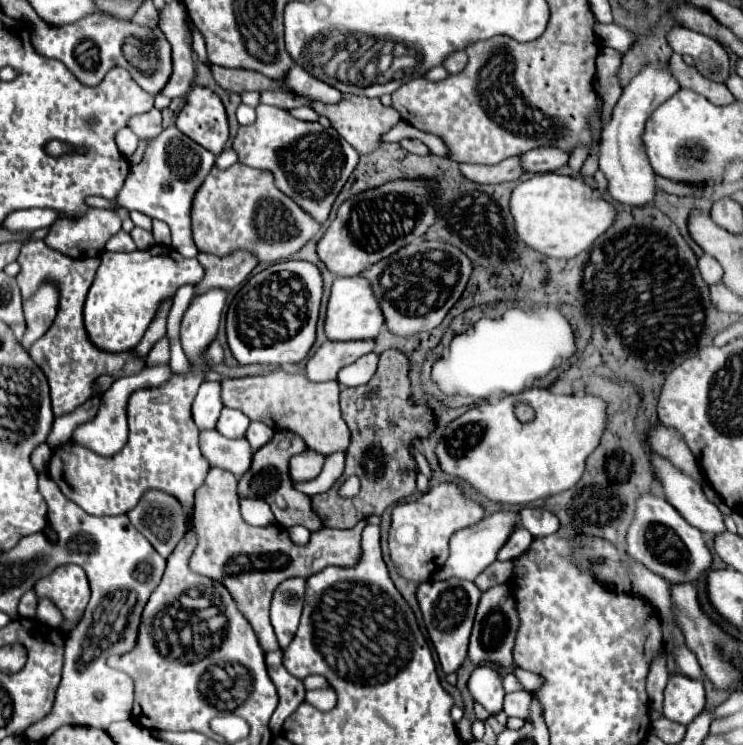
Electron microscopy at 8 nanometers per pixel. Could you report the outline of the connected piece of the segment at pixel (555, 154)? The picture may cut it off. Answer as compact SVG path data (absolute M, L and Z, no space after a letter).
M542 146L538 150L530 150L522 154L522 166L530 174L544 174L566 166L568 158L570 158L570 152L558 150L554 146Z

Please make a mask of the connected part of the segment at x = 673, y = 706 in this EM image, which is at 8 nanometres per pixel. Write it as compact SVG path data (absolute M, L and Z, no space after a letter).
M676 674L668 680L664 690L664 716L672 722L688 726L704 708L704 686L698 680L690 680Z

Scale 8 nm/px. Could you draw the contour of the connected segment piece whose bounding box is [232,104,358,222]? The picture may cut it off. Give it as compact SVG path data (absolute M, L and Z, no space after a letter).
M260 104L256 112L256 122L250 126L240 126L232 144L238 152L238 162L258 170L270 170L276 186L286 196L296 196L298 206L302 206L318 222L326 222L336 196L358 164L356 150L332 128L296 120L282 108Z

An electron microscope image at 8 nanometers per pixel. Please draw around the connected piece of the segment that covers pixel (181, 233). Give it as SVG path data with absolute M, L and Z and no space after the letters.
M176 126L164 128L156 138L152 138L146 146L144 158L140 164L130 168L130 174L124 182L124 188L118 194L118 200L104 200L100 196L88 196L86 204L90 208L124 208L124 210L138 210L146 214L148 218L162 220L172 230L172 246L188 258L194 258L198 254L198 248L192 240L190 230L190 210L192 210L192 198L202 184L202 180L208 176L210 168L214 166L216 156L198 146L194 140L184 136Z

